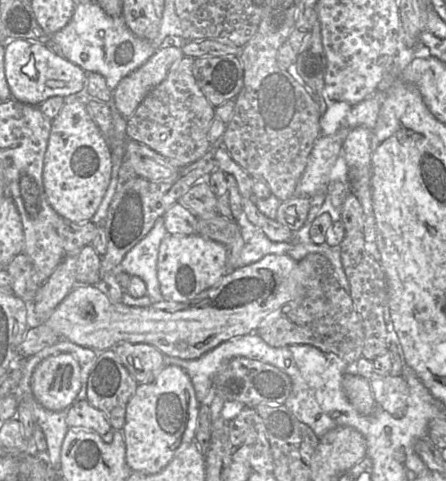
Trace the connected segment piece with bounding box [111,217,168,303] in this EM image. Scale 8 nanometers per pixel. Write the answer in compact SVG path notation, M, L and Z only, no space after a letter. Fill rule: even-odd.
M159 217L147 235L111 270L115 275L126 272L131 276L140 277L145 282L147 295L153 303L164 300L157 278L157 260L161 241L167 235L163 217Z

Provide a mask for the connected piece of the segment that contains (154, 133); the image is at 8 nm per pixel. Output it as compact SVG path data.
M184 56L176 62L166 78L145 96L126 123L126 134L130 140L145 144L180 167L201 159L212 147L208 132L215 119L215 108L196 83L194 60Z

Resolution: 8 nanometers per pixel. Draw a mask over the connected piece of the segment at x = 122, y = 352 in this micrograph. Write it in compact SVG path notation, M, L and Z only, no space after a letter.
M119 342L113 350L138 384L151 383L164 367L164 355L150 344Z

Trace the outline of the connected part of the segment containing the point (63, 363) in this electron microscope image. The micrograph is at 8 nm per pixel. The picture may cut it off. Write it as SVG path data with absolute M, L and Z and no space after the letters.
M60 353L43 360L31 377L35 400L51 411L67 411L81 389L80 365L69 353Z

